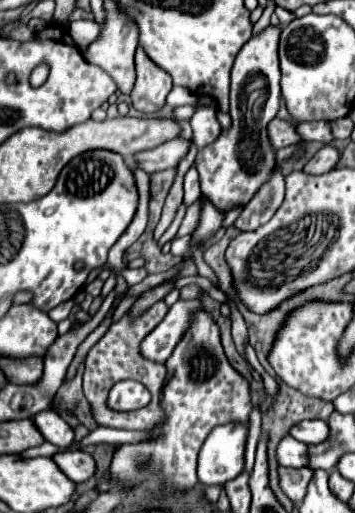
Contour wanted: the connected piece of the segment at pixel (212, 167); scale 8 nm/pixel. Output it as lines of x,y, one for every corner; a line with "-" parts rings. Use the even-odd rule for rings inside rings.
269,25
261,35
243,45
231,71
231,127
223,129
221,135
211,145
205,145
195,157
201,197
211,201
223,213
233,207
245,207
277,167
277,155
271,147
267,125
275,119
281,105
281,71
277,57
279,35
281,29

